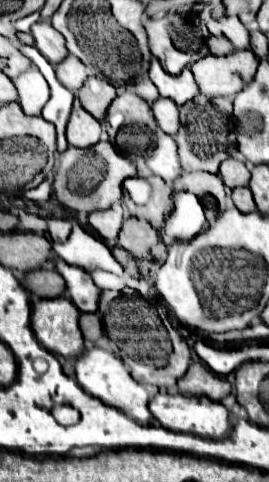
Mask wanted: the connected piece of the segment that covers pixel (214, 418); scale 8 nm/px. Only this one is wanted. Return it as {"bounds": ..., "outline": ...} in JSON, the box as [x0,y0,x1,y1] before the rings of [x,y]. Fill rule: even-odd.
{"bounds":[148,392,230,438],"outline":[[[158,392],[152,402],[148,404],[152,416],[168,430],[174,432],[188,432],[188,434],[198,434],[202,438],[226,438],[226,434],[230,434],[230,414],[228,410],[220,404],[214,402],[206,396],[182,396],[182,394],[164,394]]]}

